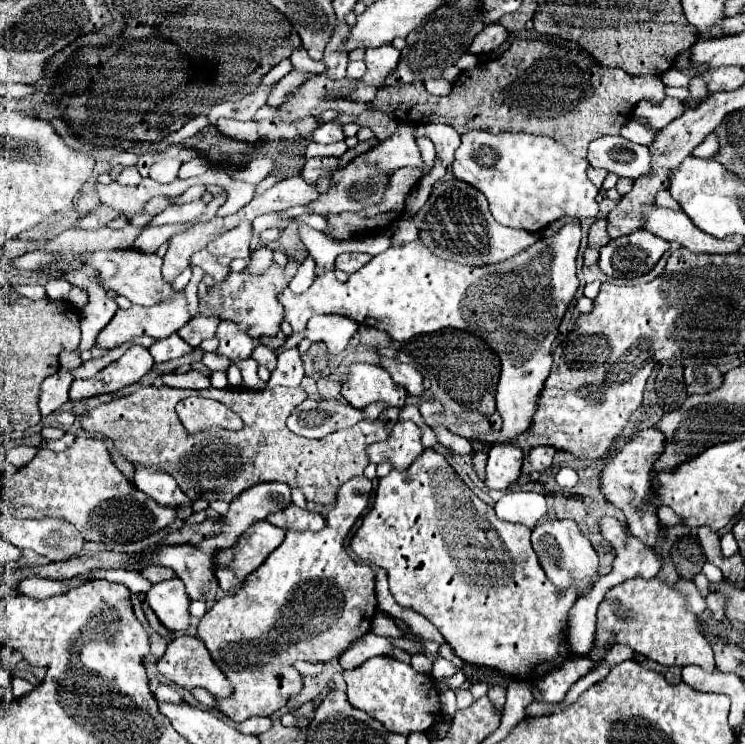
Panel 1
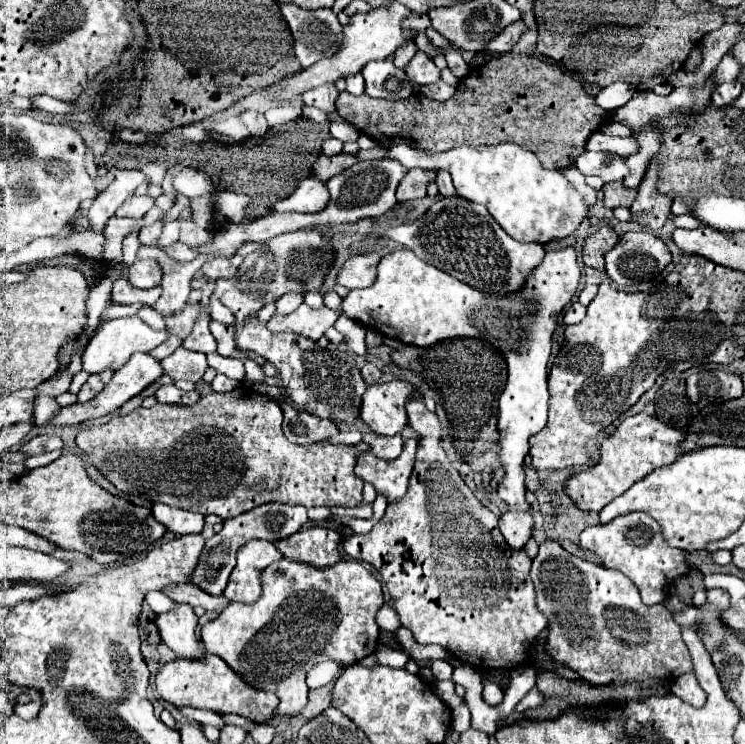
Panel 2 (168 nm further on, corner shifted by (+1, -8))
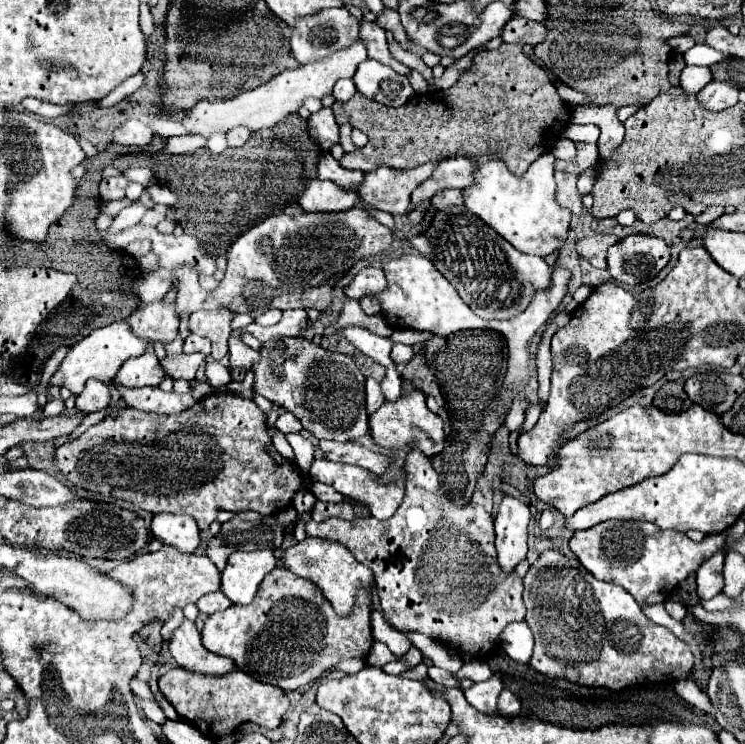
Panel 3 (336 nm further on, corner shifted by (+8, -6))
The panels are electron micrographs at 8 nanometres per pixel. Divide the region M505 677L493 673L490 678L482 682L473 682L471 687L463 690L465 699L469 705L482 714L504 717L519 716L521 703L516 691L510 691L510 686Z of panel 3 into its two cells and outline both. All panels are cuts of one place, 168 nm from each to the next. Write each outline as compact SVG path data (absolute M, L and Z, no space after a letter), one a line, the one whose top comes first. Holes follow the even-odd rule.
M493 673L490 678L482 682L473 682L471 687L463 690L465 699L469 705L482 714L497 715L497 703L500 692L507 687L505 677Z
M507 686L500 692L497 703L497 714L504 717L519 716L521 703L516 691L510 691L510 686Z

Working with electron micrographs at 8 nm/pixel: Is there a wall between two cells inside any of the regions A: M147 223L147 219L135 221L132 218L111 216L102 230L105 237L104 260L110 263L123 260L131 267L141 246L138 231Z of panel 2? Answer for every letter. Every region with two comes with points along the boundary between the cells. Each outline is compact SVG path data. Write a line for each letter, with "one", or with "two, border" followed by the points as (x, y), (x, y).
A: two, border (137, 231), (133, 230), (122, 241), (120, 249), (121, 259)

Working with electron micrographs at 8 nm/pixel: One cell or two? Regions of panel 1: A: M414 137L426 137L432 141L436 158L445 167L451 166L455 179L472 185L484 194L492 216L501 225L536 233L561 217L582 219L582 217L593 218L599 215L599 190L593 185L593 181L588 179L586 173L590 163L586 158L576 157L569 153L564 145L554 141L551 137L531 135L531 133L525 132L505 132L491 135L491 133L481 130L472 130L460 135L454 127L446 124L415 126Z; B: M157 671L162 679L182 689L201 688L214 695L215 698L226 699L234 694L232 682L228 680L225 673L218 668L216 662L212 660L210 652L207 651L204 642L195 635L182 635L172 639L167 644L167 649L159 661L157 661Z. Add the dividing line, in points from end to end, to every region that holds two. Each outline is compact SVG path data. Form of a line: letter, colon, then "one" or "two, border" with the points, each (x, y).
A: two, border (461, 135), (460, 142), (455, 149), (452, 165)
B: one

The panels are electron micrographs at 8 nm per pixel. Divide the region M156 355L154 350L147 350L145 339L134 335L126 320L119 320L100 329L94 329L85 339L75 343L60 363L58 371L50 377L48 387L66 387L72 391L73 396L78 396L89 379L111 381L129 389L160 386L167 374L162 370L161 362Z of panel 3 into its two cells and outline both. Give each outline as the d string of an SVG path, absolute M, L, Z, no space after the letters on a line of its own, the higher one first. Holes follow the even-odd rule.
M126 320L111 323L111 325L94 329L85 339L81 339L79 343L75 343L73 348L67 353L64 361L60 363L58 371L50 377L48 387L55 385L56 387L66 387L72 391L73 396L82 393L86 382L89 379L97 381L111 381L116 378L118 370L121 369L127 359L139 357L147 351L147 342L140 339L132 332L130 325Z
M147 350L139 357L127 359L116 374L113 383L129 389L160 386L167 376L154 350Z

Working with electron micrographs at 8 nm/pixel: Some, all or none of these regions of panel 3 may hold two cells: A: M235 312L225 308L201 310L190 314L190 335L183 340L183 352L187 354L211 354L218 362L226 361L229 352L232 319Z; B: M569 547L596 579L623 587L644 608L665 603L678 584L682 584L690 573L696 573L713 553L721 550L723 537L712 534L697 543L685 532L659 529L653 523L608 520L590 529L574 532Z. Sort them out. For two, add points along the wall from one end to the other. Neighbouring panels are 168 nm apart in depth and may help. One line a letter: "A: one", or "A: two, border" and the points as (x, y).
A: two, border (190, 333), (199, 334), (206, 338), (209, 341), (211, 353)
B: one

